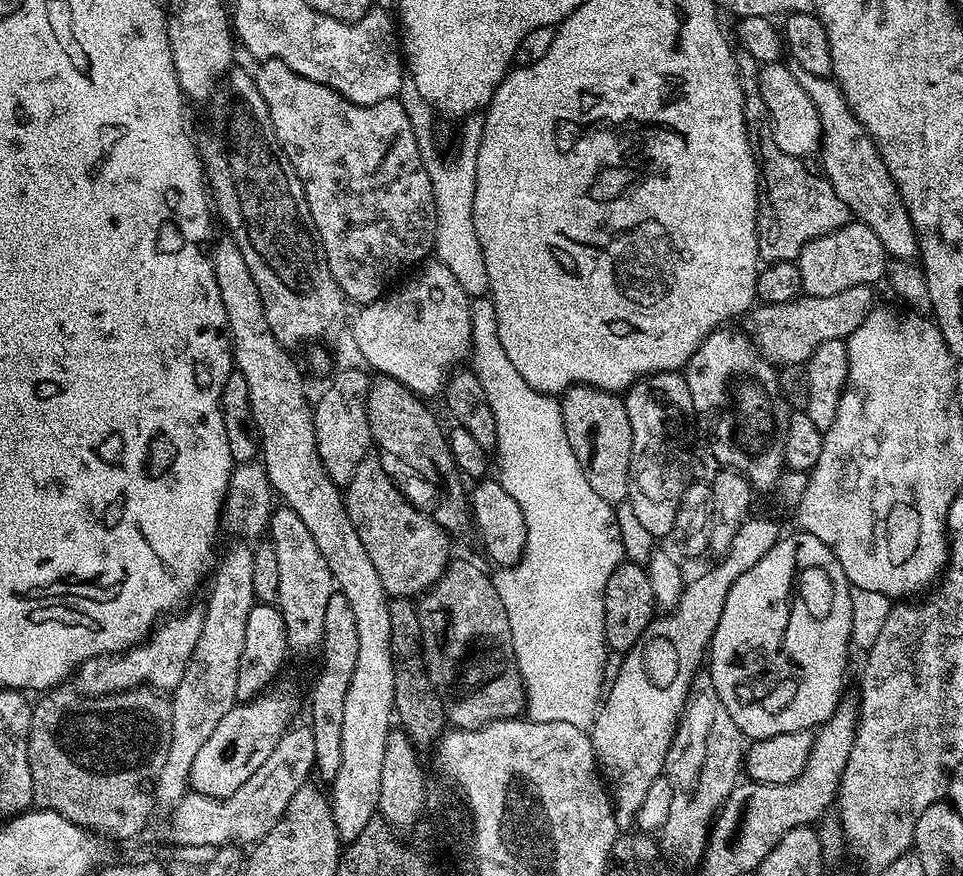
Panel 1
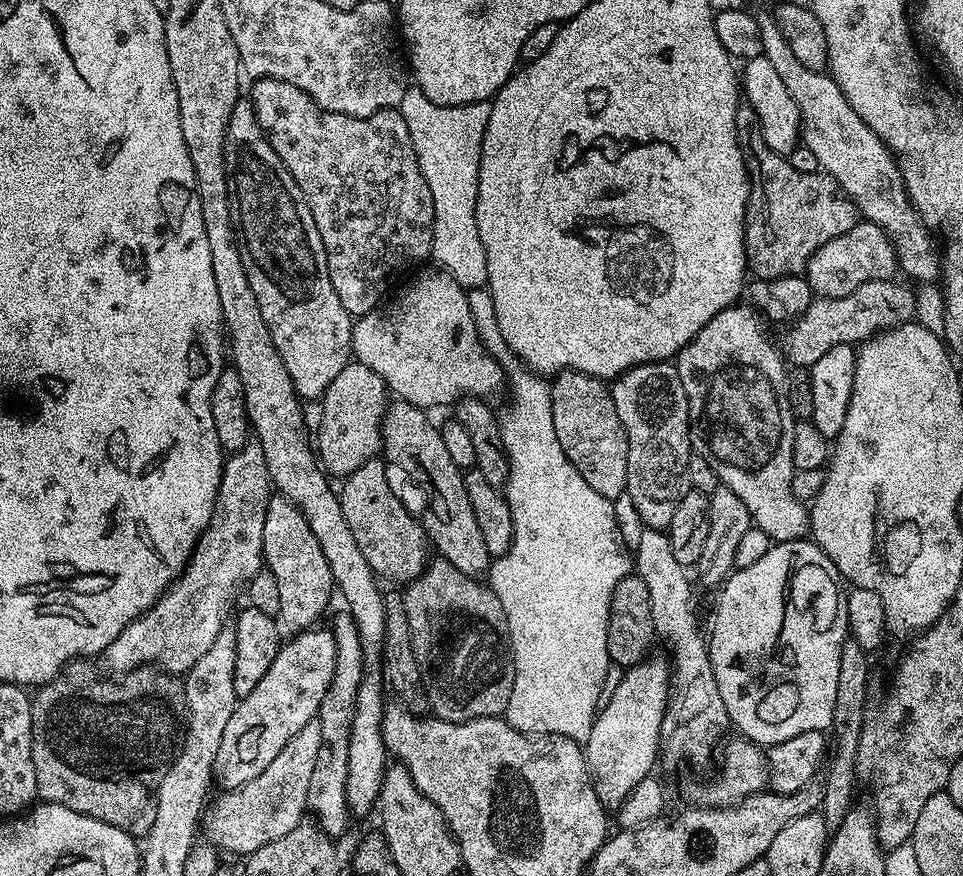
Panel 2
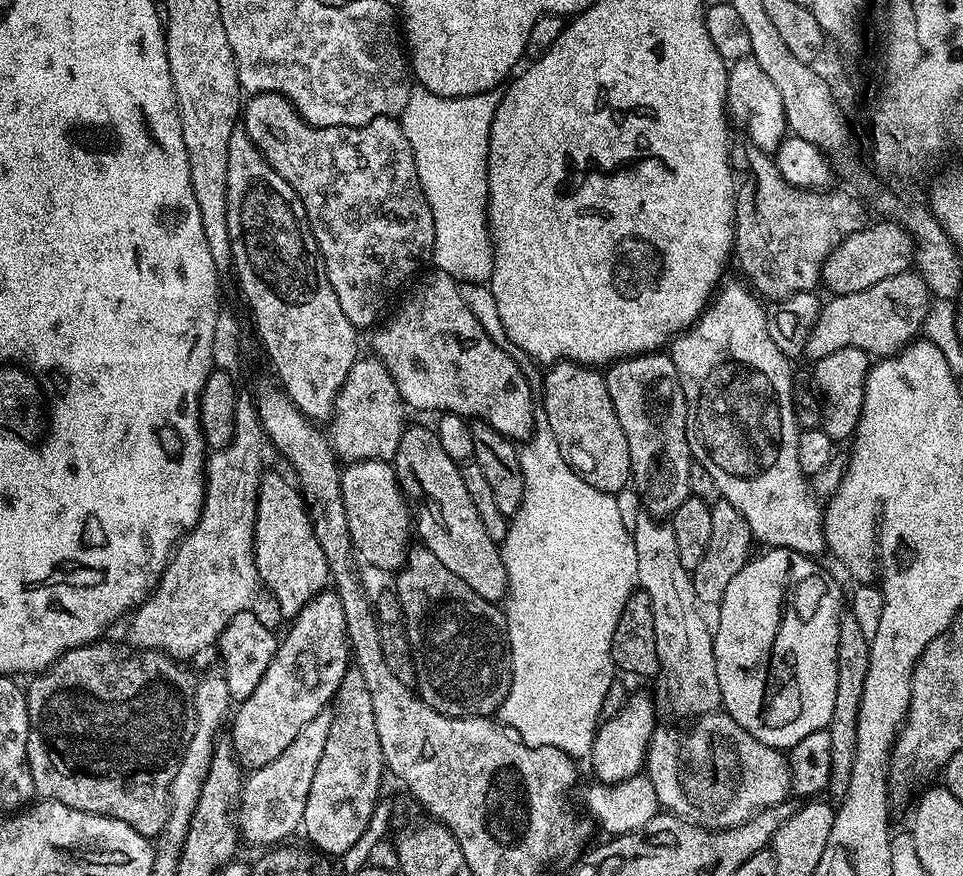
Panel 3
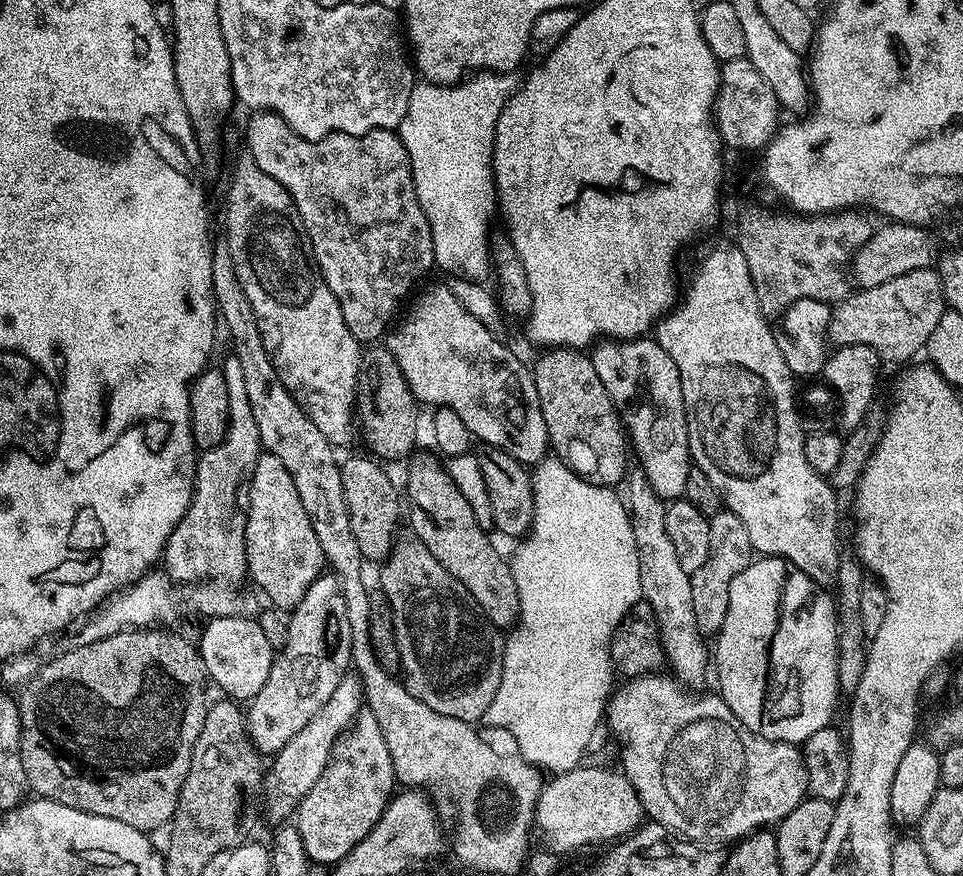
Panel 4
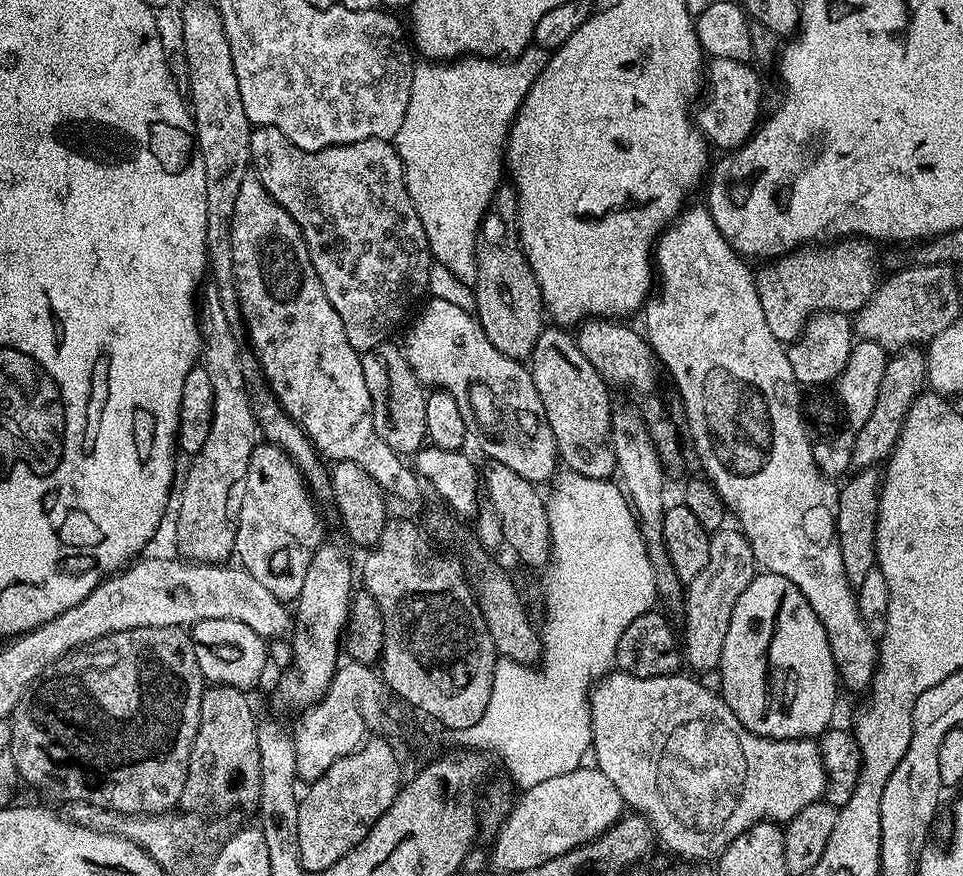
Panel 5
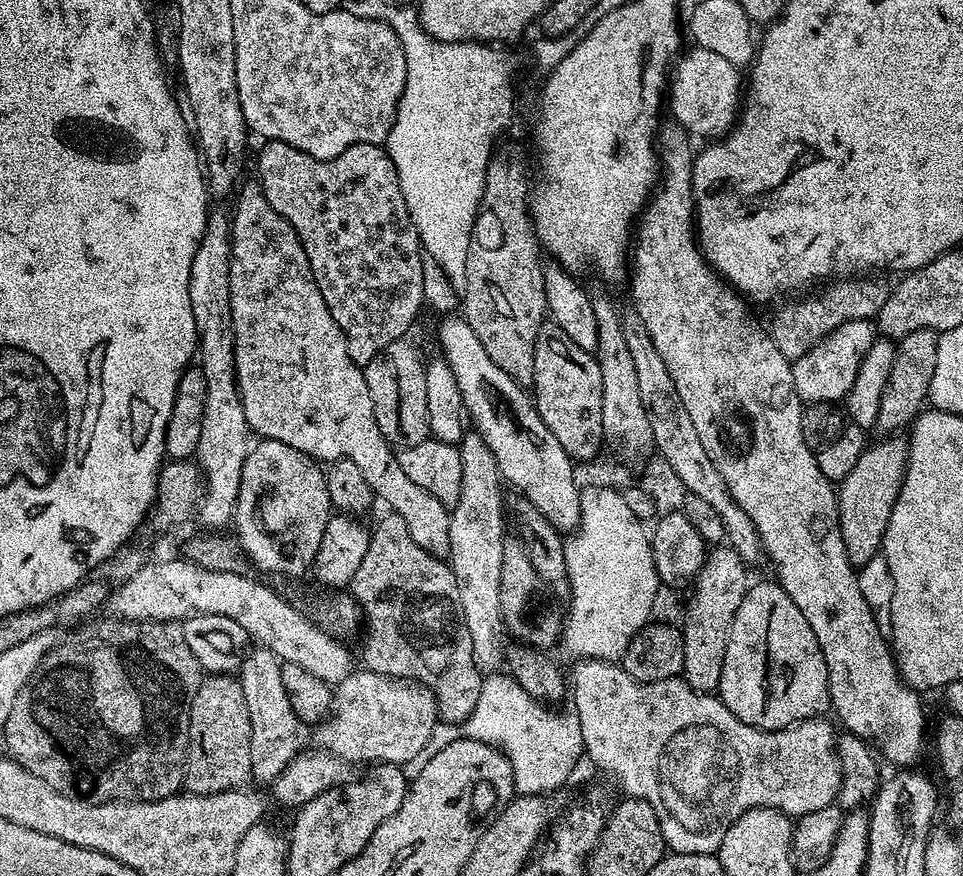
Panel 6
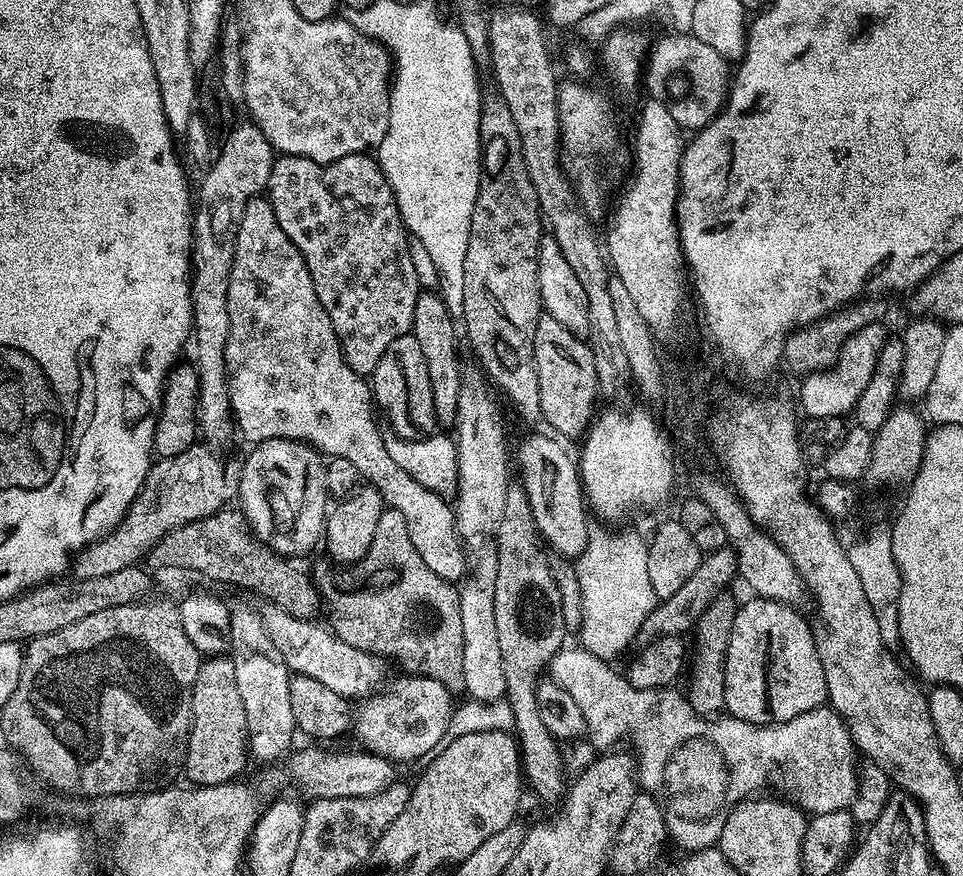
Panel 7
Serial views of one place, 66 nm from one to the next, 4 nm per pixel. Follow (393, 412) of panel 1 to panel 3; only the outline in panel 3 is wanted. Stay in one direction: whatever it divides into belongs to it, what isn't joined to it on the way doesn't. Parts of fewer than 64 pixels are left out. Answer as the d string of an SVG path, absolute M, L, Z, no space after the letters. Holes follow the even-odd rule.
M405 427L398 442L394 467L401 489L409 497L425 500L424 508L432 519L415 521L414 532L418 540L420 536L419 543L428 548L450 574L462 578L474 594L493 602L503 601L508 594L508 579L500 557L500 544L486 534L482 514L478 514L478 506L474 506L474 498L470 498L470 490L466 490L461 465L442 450L442 442L438 442L435 431L431 427Z

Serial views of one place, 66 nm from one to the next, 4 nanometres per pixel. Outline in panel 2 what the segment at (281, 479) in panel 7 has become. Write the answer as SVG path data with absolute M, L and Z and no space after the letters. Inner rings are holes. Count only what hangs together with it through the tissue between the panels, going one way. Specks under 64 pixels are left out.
M276 494L269 499L266 520L262 522L262 542L263 563L278 586L278 623L281 629L295 634L317 627L332 600L332 592L334 596L332 571L326 562L326 554L322 554L322 546L318 546L318 538L314 538L314 530L310 530L298 506L285 496Z

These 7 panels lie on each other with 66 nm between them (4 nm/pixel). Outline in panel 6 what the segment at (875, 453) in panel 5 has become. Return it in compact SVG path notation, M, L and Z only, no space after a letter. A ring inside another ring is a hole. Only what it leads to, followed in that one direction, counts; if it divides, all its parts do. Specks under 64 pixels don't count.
M927 328L916 330L897 341L893 369L890 370L889 382L882 392L881 405L875 418L874 430L877 435L889 436L899 433L907 429L920 414L927 401L930 379L934 376L937 338L938 334Z

